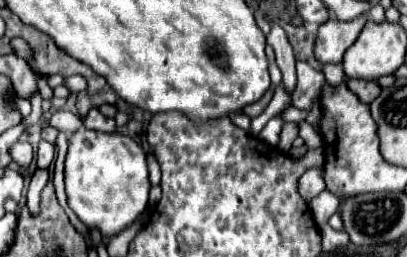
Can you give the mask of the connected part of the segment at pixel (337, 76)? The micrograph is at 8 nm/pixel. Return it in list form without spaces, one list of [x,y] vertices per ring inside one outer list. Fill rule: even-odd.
[[[330,64],[330,68],[322,68],[322,72],[330,86],[338,86],[344,80],[344,72],[342,72],[340,64]]]

